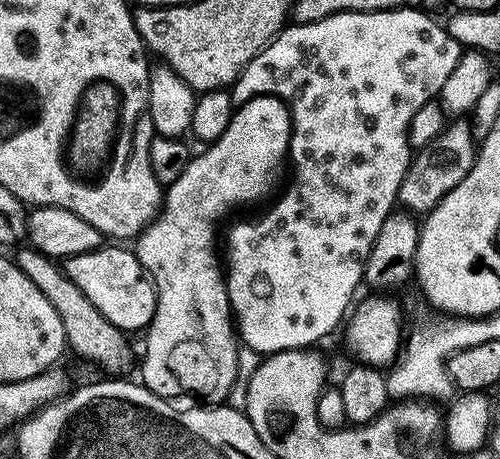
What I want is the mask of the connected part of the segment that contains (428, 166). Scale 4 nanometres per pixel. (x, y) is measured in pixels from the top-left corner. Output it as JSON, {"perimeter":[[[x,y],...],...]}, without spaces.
{"perimeter":[[[463,118],[452,119],[436,140],[414,153],[407,172],[403,175],[403,181],[399,184],[398,203],[411,214],[433,211],[437,202],[441,202],[441,198],[445,198],[445,194],[449,194],[449,190],[453,190],[453,186],[457,186],[457,182],[465,178],[465,174],[469,174],[475,164],[476,144],[470,123]]]}

